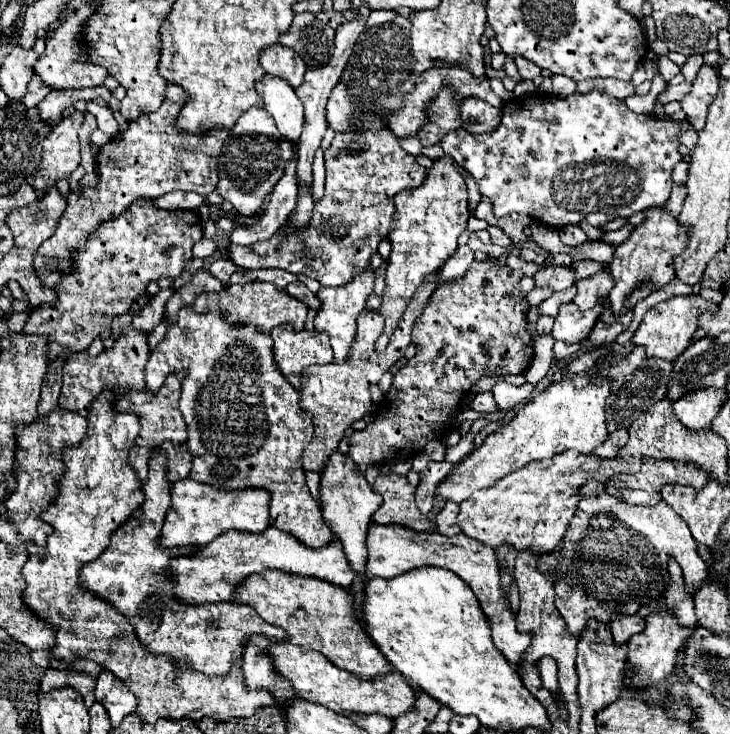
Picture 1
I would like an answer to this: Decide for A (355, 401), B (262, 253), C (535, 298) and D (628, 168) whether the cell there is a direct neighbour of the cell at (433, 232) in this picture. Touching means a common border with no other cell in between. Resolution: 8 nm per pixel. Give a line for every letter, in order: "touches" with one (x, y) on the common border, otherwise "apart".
A: touches (409, 301)
B: touches (394, 201)
C: apart
D: touches (454, 160)

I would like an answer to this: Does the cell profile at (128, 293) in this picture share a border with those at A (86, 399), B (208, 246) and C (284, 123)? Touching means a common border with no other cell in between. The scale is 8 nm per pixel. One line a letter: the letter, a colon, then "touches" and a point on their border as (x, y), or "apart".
A: touches (76, 351)
B: touches (193, 246)
C: apart

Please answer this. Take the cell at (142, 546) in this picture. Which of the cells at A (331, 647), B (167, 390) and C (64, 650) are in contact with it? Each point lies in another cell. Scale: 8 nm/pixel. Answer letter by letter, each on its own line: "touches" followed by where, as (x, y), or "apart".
A: touches (261, 617)
B: touches (148, 463)
C: touches (131, 623)

